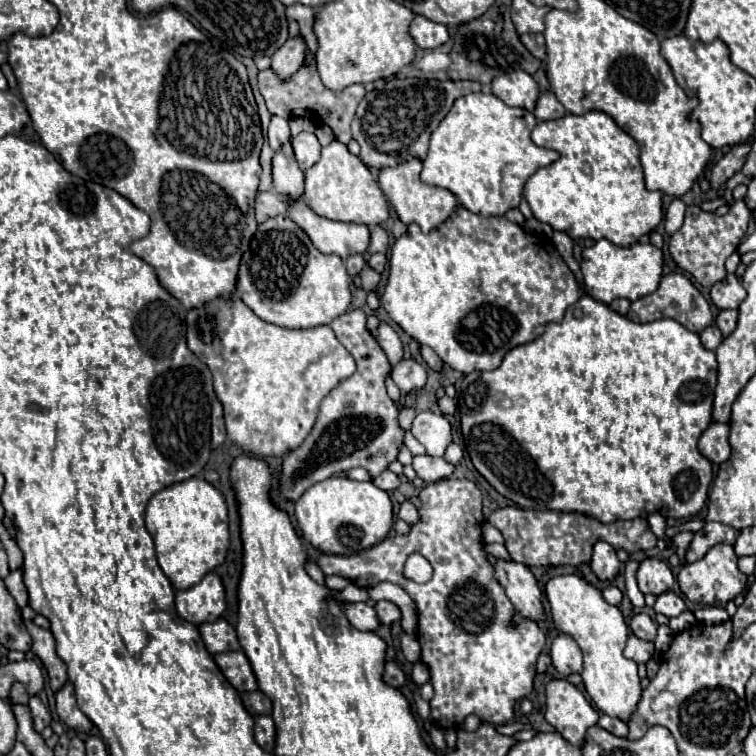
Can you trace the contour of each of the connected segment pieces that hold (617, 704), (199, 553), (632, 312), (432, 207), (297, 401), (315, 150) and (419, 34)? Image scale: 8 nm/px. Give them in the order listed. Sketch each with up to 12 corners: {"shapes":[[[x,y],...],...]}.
{"shapes":[[[585,577],[545,595],[557,633],[583,651],[591,701],[627,721],[641,697],[619,607]],[[203,477],[147,503],[145,525],[177,591],[229,549],[225,499]],[[683,273],[631,303],[637,323],[669,317],[693,333],[713,325],[707,299]],[[421,161],[383,169],[379,187],[397,217],[423,233],[439,227],[457,197],[419,179]],[[187,313],[227,435],[283,457],[357,369],[329,325]],[[299,133],[291,145],[301,171],[321,157],[313,133]],[[415,15],[417,47],[435,49],[449,41],[447,25]]]}

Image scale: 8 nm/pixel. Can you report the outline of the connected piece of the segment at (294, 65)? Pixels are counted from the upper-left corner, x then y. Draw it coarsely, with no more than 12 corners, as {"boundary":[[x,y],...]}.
{"boundary":[[287,39],[273,55],[279,77],[291,77],[305,59],[305,39]]}

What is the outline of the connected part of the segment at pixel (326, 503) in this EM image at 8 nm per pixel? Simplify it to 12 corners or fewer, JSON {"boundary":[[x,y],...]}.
{"boundary":[[333,475],[295,503],[323,553],[383,541],[393,501],[373,481]]}

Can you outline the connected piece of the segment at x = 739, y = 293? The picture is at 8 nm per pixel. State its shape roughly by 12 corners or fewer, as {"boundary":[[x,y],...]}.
{"boundary":[[729,273],[711,287],[719,309],[737,309],[747,293],[737,275]]}

